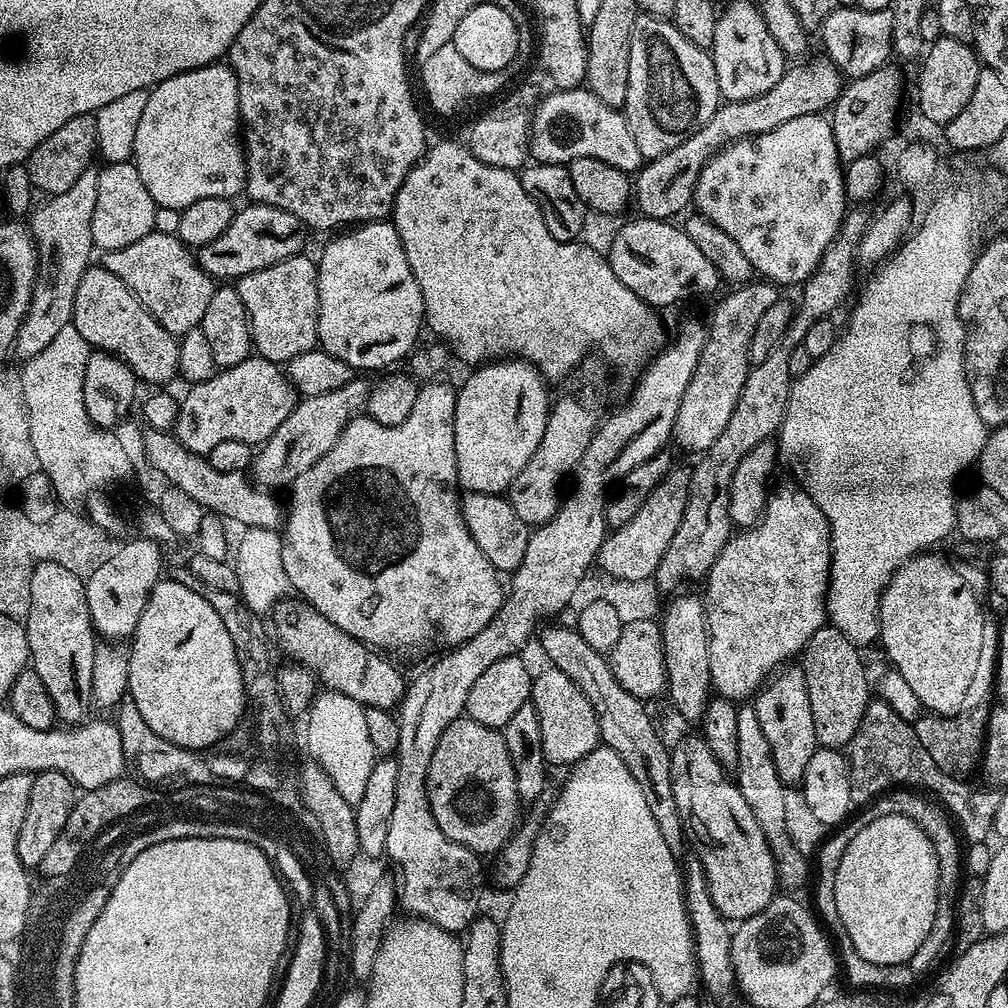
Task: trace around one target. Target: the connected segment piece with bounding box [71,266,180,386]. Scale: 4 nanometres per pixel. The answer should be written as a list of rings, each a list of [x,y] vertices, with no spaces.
[[[89,266],[82,274],[82,282],[78,282],[78,290],[74,294],[74,310],[72,322],[86,338],[93,349],[110,352],[120,360],[125,360],[132,367],[132,373],[141,381],[149,380],[152,386],[164,386],[167,380],[177,379],[180,371],[180,340],[166,331],[162,325],[150,315],[138,302],[136,295],[110,270],[102,266]]]

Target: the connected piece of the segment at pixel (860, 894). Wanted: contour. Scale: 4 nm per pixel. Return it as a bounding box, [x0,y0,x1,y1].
[834,814,939,966]

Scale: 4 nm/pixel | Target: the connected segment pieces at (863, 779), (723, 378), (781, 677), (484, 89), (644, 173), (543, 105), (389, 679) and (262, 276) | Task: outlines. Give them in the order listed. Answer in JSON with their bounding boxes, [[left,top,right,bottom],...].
[[846,698,1000,844],[672,278,781,454],[754,666,816,786],[419,44,528,116],[634,58,842,221],[530,86,642,174],[270,599,406,709],[235,254,320,366]]

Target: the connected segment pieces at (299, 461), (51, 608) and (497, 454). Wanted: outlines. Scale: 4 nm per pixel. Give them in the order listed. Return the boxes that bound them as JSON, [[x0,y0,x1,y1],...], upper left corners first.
[[250,378,369,490],[23,560,98,726],[456,358,550,494]]

